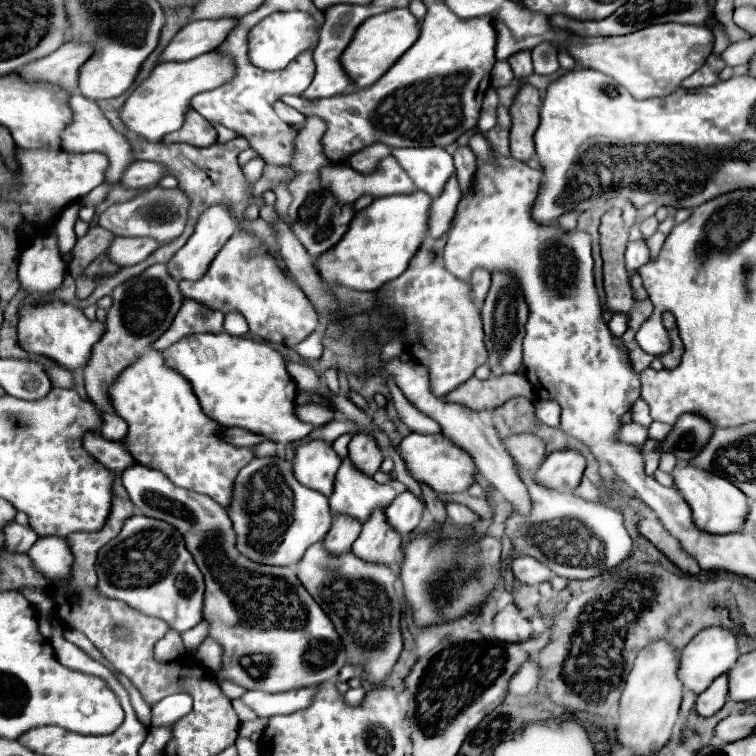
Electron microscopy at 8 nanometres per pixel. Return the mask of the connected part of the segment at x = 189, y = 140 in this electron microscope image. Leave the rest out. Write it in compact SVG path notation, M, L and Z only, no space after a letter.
M189 110L185 114L185 124L163 138L163 144L191 144L191 146L211 146L217 140L215 126L209 124L197 110Z

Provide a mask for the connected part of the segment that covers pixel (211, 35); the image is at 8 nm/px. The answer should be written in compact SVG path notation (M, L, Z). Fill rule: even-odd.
M235 18L189 22L163 48L163 52L159 54L159 62L191 60L205 52L211 52L225 40L227 32L231 32L233 26L235 26Z

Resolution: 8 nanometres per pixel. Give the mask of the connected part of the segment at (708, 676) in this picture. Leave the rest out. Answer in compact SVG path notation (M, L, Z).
M707 628L701 630L681 652L679 652L679 668L677 668L677 676L683 684L685 692L693 692L695 696L699 696L701 692L705 692L713 680L717 676L721 676L723 672L727 672L735 660L739 658L737 652L737 644L735 644L735 634L731 630L725 628Z

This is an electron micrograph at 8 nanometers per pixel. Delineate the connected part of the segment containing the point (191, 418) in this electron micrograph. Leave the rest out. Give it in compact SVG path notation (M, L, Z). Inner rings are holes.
M151 348L145 352L115 380L111 400L115 400L115 412L123 416L129 426L121 444L137 462L165 472L179 488L195 490L227 506L227 500L231 500L231 484L239 470L251 462L253 454L249 448L231 446L217 436L219 424L205 416L191 384L165 364L159 350Z

